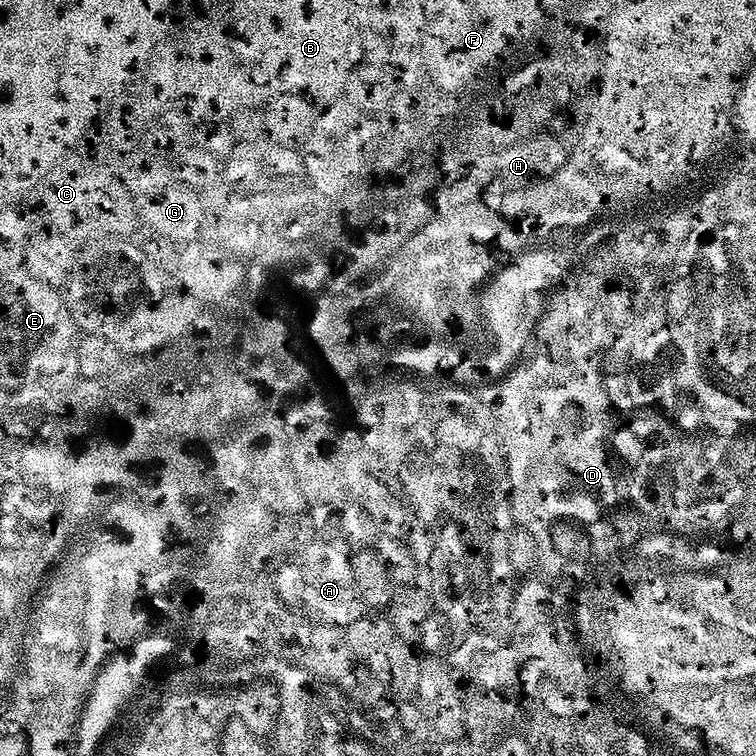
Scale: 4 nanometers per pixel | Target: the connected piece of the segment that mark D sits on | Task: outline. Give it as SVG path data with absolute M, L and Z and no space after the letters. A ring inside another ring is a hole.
M539 358L540 360L528 360L516 364L514 368L503 379L499 381L500 397L494 400L494 411L496 414L496 432L500 436L500 445L504 451L504 461L508 467L508 486L512 498L512 519L515 527L526 528L529 530L551 529L553 525L561 522L575 522L580 526L587 526L608 515L617 507L616 504L626 496L628 487L628 478L632 475L632 468L642 458L646 444L640 440L634 433L628 431L627 427L618 425L618 416L612 407L610 398L604 389L604 378L599 367L595 368L592 362L577 362L571 364L565 360L550 360Z

